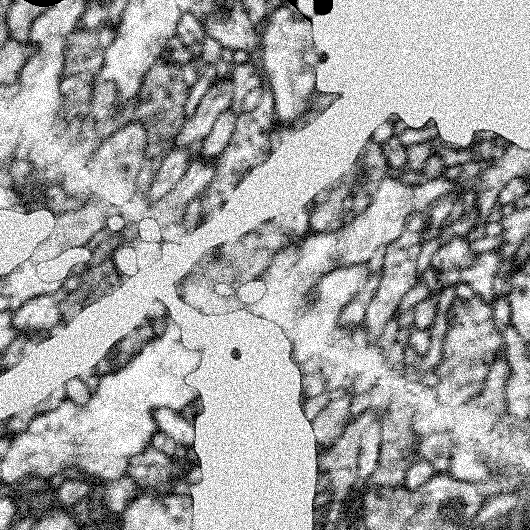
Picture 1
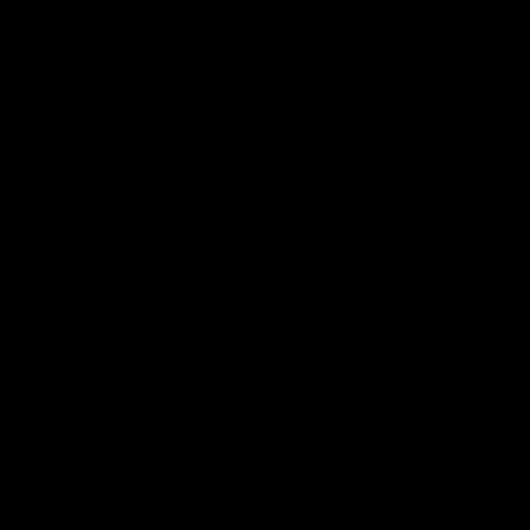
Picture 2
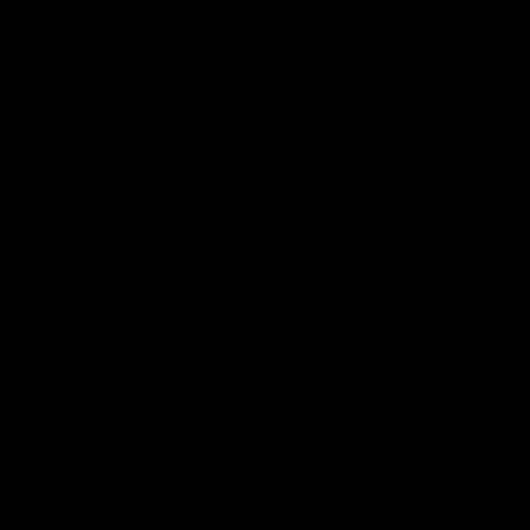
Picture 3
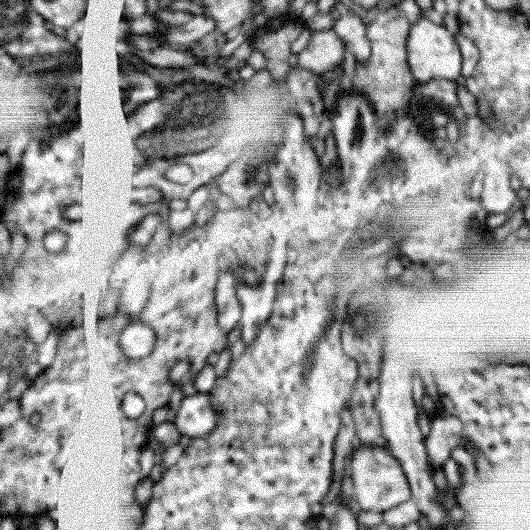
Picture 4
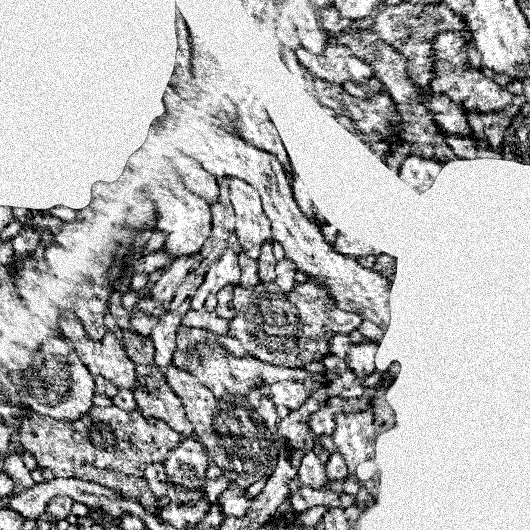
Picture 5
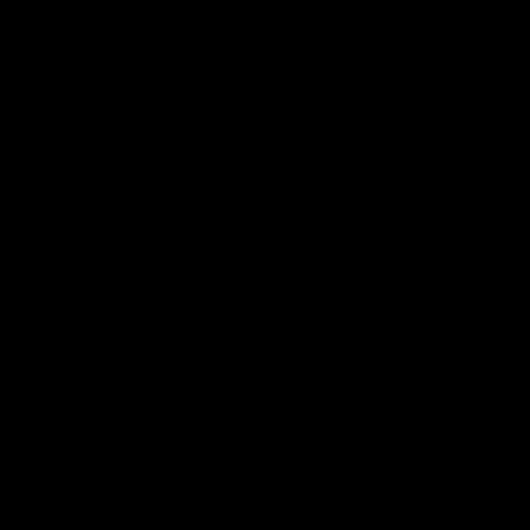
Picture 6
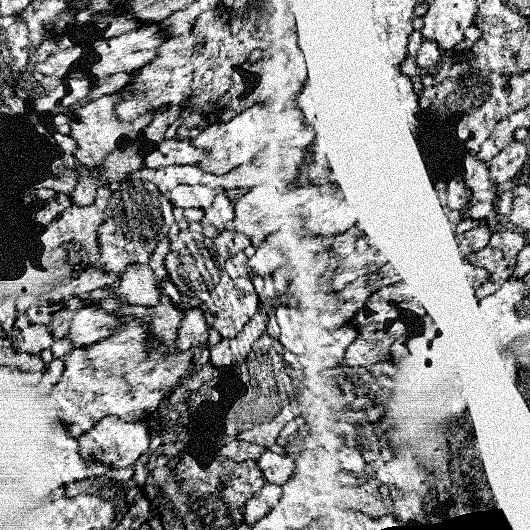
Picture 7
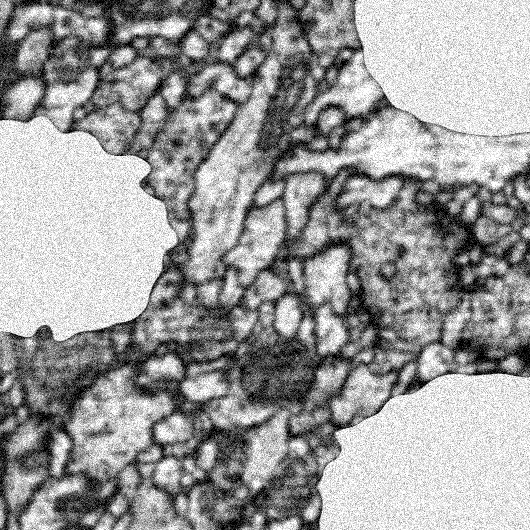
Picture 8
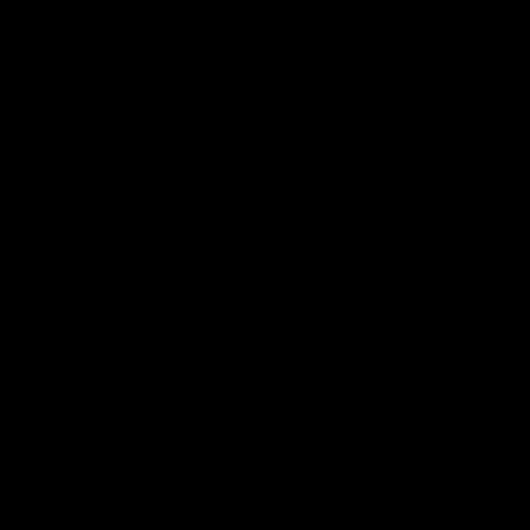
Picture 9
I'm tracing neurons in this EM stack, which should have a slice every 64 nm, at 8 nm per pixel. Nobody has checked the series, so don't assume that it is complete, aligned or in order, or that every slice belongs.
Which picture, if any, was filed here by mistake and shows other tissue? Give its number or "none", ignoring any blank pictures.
4

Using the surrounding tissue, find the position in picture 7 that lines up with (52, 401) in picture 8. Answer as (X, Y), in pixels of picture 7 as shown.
(157, 420)

